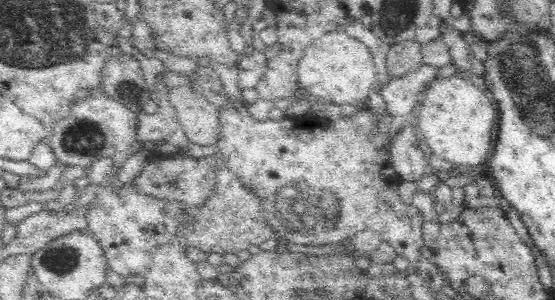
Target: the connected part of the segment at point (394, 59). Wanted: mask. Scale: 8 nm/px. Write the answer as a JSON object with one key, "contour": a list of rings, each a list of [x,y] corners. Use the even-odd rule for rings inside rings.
{"contour":[[[414,39],[392,46],[386,59],[389,77],[400,77],[413,69],[418,69],[423,63],[422,51],[423,45]]]}

